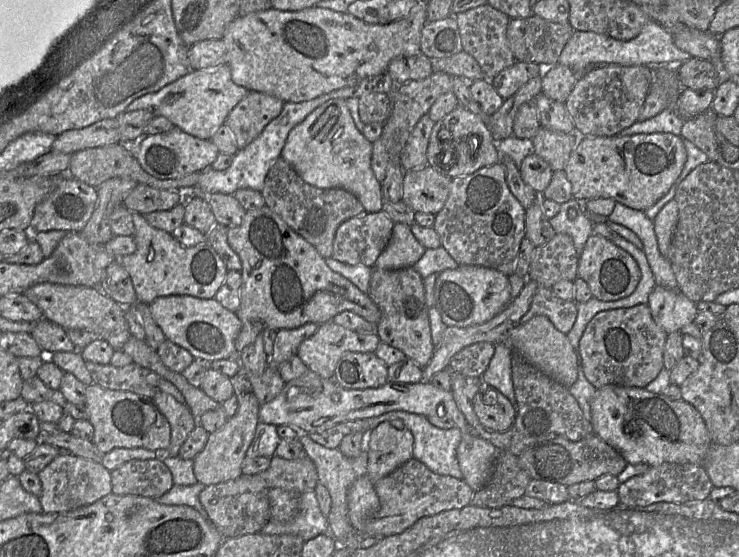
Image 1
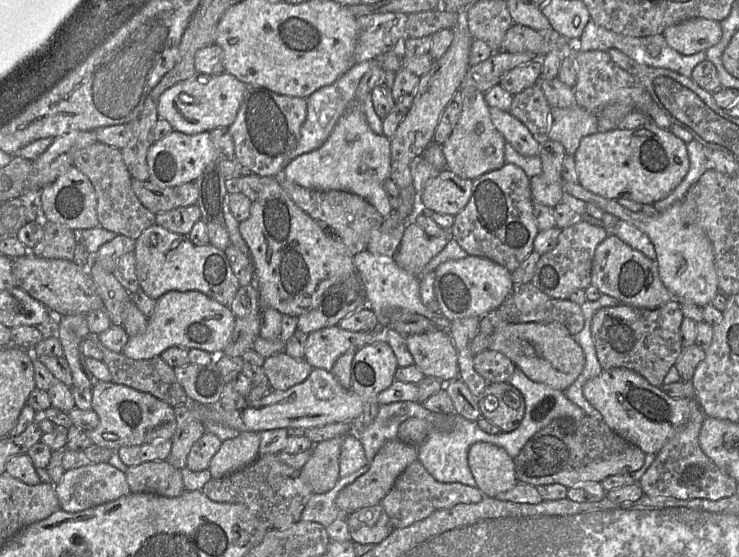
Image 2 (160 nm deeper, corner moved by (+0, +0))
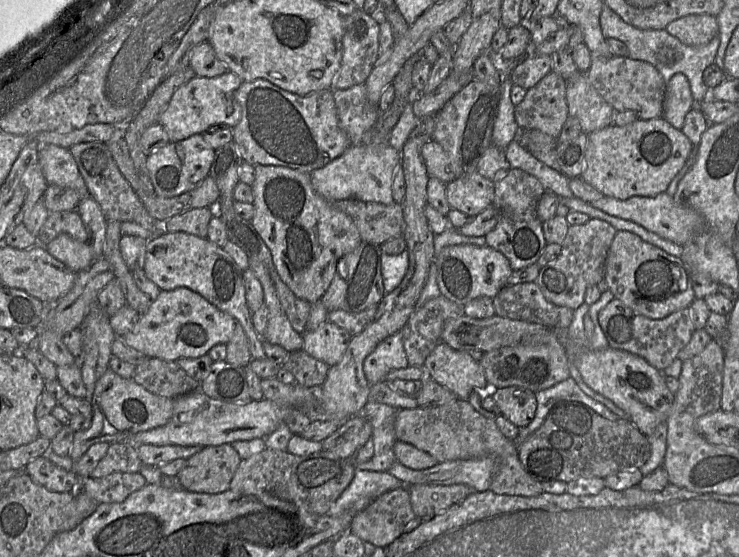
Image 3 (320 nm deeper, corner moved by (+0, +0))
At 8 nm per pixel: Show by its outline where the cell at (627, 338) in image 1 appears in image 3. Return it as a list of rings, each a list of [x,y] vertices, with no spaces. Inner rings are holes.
[[[617,298],[611,300],[598,314],[598,322],[608,346],[645,359],[652,367],[664,371],[688,344],[695,330],[689,307],[661,319],[650,319],[636,314]]]

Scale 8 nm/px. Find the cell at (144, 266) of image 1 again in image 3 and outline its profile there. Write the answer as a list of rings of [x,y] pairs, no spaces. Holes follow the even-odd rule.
[[[165,232],[147,241],[144,271],[148,279],[160,290],[171,291],[179,287],[189,288],[200,294],[219,310],[232,316],[243,328],[252,359],[265,358],[263,339],[251,321],[247,306],[242,271],[233,258],[221,247],[206,238],[185,232]]]

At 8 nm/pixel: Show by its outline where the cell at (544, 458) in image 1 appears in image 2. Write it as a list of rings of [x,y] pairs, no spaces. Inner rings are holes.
[[[572,405],[576,408],[574,413],[569,413],[564,416],[552,420],[546,427],[537,432],[522,448],[520,453],[514,458],[516,479],[518,482],[530,484],[533,486],[540,486],[545,484],[559,483],[565,485],[567,488],[578,486],[587,482],[601,482],[610,475],[616,474],[631,474],[639,470],[645,461],[645,452],[638,446],[631,443],[621,435],[613,431],[603,420],[593,418],[587,415],[579,406]]]

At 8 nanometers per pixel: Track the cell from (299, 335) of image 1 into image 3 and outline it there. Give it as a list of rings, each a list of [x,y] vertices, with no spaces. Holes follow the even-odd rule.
[[[362,241],[352,252],[338,262],[336,274],[320,301],[328,309],[360,312],[372,305],[378,305],[385,297],[381,272],[381,245]]]

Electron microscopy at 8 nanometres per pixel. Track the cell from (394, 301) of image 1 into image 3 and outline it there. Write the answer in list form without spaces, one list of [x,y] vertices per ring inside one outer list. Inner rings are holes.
[[[444,342],[428,355],[424,369],[428,377],[462,400],[467,400],[474,389],[490,387],[479,362],[468,351],[456,350]]]

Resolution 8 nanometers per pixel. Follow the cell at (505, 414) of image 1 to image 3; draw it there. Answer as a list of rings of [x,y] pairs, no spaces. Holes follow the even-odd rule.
[[[509,386],[491,389],[491,395],[501,415],[519,428],[526,427],[534,418],[537,400],[527,388]]]

